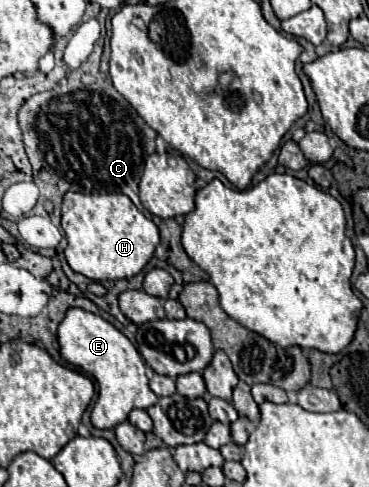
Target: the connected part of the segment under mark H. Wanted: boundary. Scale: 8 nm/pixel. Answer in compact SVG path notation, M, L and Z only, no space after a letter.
M68 191L62 203L62 229L68 239L68 247L64 249L68 265L86 275L92 281L106 279L128 279L142 271L142 267L152 259L154 249L158 245L158 227L152 219L148 219L138 207L122 193L106 193L106 195L82 195Z

